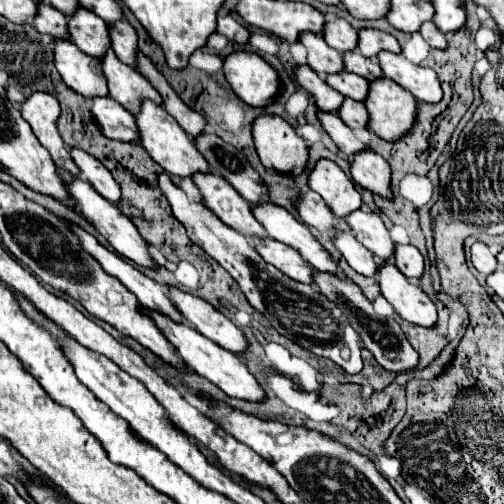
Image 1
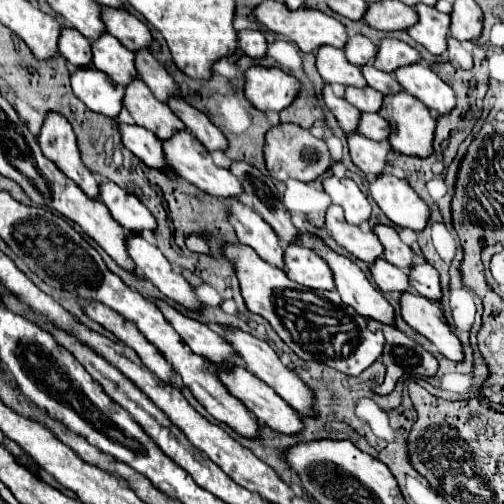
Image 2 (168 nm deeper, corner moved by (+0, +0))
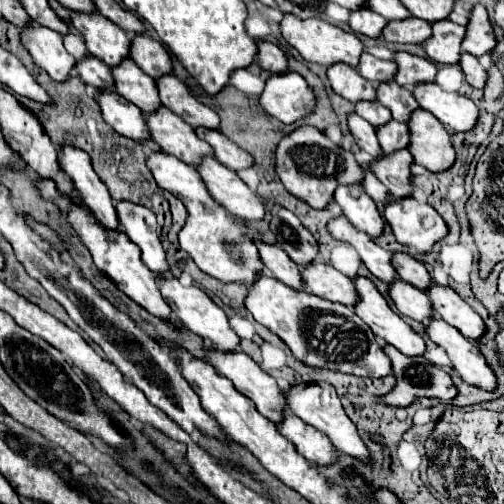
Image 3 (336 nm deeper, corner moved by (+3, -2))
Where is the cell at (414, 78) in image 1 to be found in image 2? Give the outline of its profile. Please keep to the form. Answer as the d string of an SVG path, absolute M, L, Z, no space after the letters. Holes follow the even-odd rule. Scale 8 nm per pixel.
M408 64L404 68L396 68L394 76L406 92L424 102L436 116L450 112L456 104L452 88L444 80L440 80L438 74L428 66Z

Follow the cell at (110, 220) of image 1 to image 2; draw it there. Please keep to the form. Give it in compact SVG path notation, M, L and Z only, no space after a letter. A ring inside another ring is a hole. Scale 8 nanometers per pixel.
M126 234L128 254L136 264L136 272L150 280L166 298L184 304L190 310L200 308L200 300L194 296L192 286L182 278L182 274L174 272L170 262L162 256L162 252L144 240L142 236Z

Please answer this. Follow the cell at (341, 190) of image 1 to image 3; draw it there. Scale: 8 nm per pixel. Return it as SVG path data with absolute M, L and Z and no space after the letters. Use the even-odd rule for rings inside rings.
M339 186L335 190L335 202L341 206L343 214L357 230L367 232L371 238L383 234L385 220L377 204L367 196L361 186Z

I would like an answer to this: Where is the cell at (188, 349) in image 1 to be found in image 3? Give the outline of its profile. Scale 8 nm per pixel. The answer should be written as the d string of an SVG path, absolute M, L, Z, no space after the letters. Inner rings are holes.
M295 414L283 418L283 422L279 424L279 432L289 438L309 462L315 462L319 466L331 466L339 460L333 442L329 442L329 436L305 424Z

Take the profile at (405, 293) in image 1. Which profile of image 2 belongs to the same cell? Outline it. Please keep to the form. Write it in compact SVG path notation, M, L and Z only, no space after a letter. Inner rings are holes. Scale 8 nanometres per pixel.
M404 292L404 296L400 296L400 310L402 310L402 318L416 332L426 336L432 344L436 344L440 354L444 354L454 362L462 360L460 340L450 332L438 302L422 298L420 294L414 292Z

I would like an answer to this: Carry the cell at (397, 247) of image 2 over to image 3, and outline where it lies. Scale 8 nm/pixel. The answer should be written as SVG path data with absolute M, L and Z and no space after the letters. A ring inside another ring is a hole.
M401 252L393 254L393 266L395 266L399 278L409 282L411 286L415 286L419 290L425 290L425 292L433 286L433 280L431 280L425 264L411 258L409 254L401 254Z

